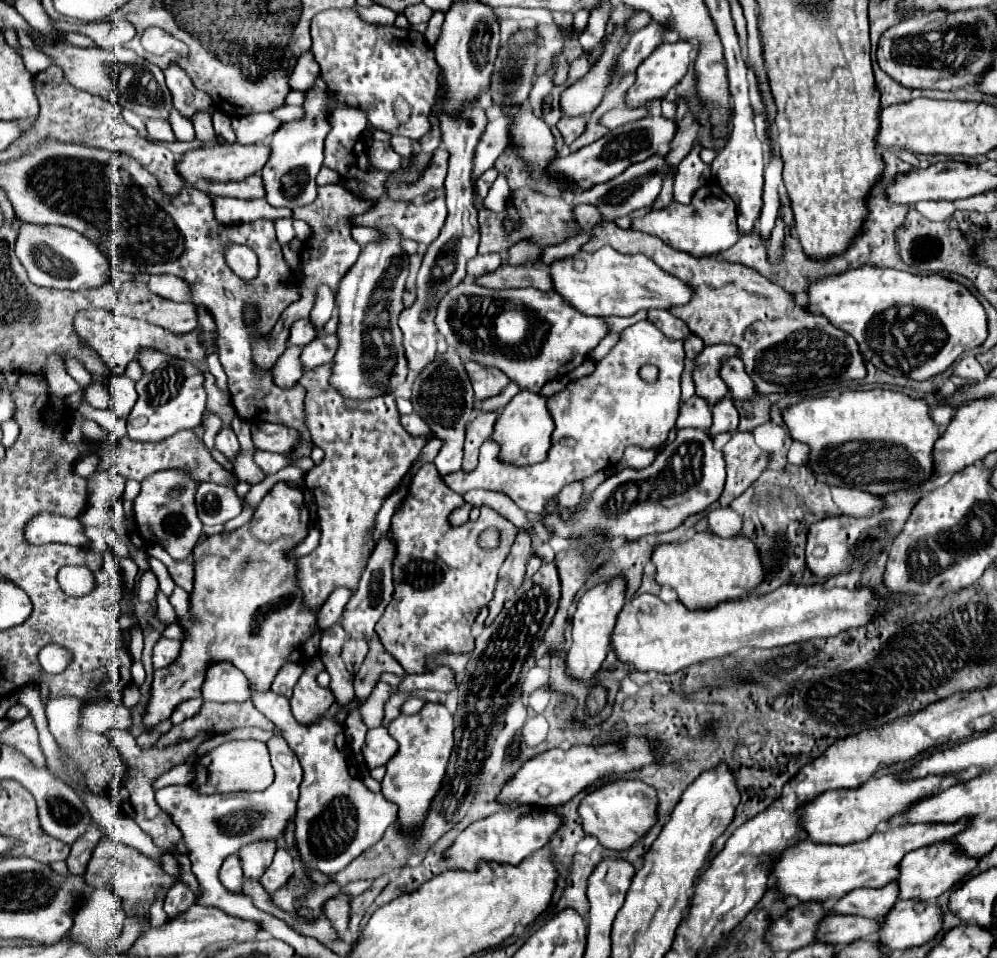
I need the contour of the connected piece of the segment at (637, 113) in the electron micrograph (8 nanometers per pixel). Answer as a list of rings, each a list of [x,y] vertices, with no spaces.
[[[645,107],[611,109],[599,119],[599,125],[605,125],[607,129],[615,129],[615,127],[619,127],[623,123],[629,123],[629,121],[635,121],[635,119],[641,119],[641,117],[647,117],[647,115],[649,115],[649,109],[645,109]]]

